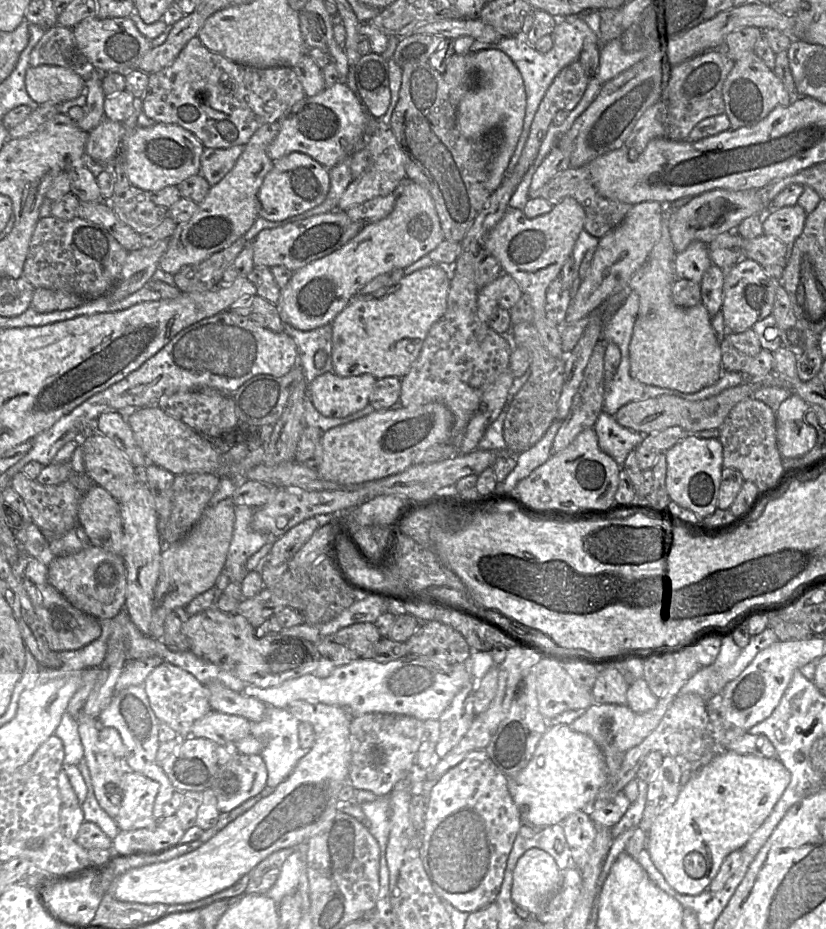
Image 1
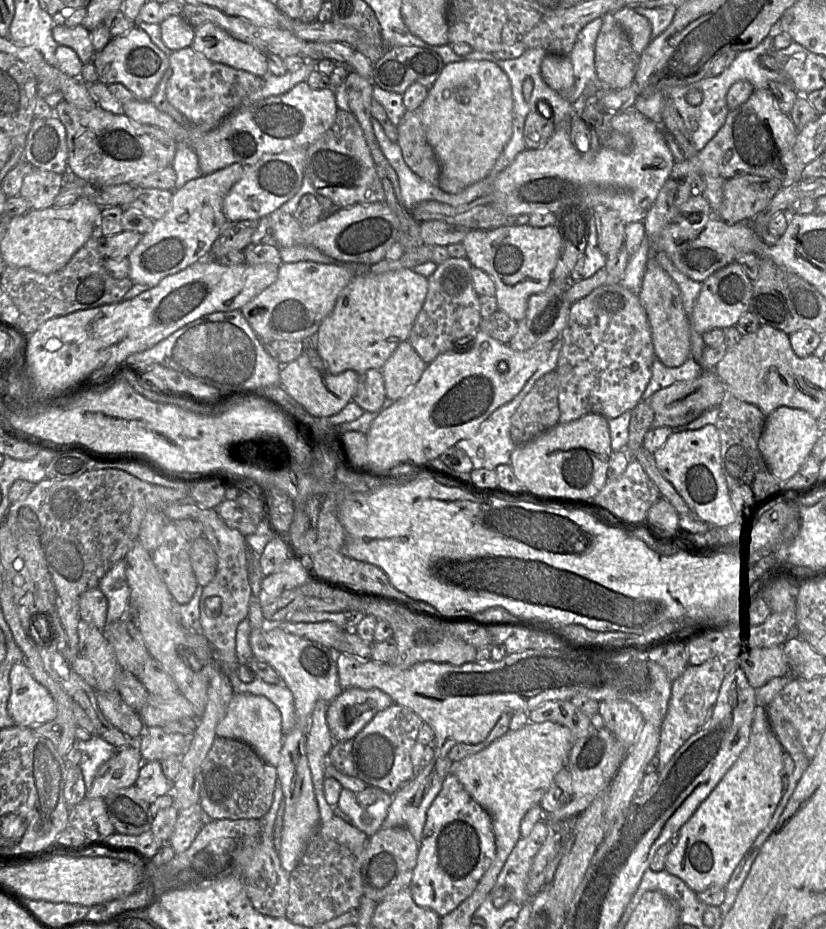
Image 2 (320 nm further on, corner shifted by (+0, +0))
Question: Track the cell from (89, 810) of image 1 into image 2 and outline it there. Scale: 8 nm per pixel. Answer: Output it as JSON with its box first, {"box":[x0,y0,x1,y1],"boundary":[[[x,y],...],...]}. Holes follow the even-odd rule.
{"box":[77,734,119,793],"boundary":[[[98,734],[93,735],[87,741],[77,740],[77,746],[82,753],[79,766],[83,774],[87,793],[100,766],[108,761],[119,749]]]}

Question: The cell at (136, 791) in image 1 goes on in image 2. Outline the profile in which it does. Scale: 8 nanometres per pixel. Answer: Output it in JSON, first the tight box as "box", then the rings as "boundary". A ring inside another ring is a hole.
{"box":[135,760,173,804],"boundary":[[[156,760],[143,762],[135,784],[149,804],[160,796],[173,793],[173,783],[165,777],[160,761]]]}

